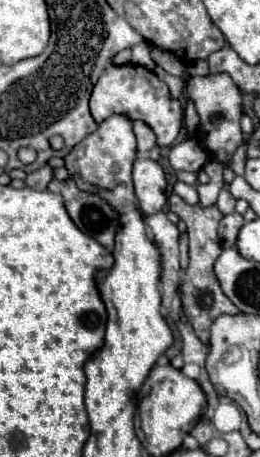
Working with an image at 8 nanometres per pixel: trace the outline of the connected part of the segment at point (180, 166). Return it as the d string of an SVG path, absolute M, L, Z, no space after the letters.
M182 140L170 148L168 160L176 172L180 170L194 172L204 166L204 162L208 160L208 152L204 152L204 148L200 148L200 144L194 140Z

